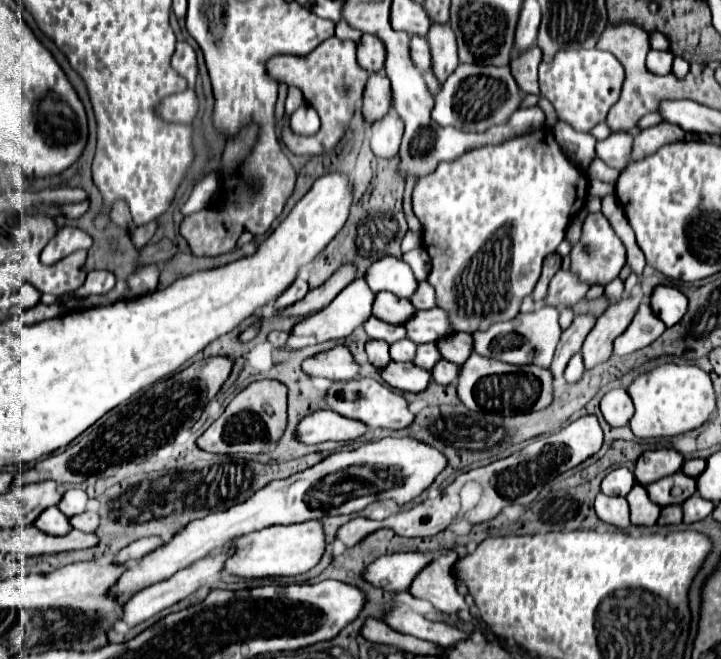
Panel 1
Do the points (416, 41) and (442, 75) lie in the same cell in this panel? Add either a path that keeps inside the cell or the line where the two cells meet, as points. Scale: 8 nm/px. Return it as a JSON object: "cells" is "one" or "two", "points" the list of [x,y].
{"cells":"two","points":[[426,36],[426,39],[428,40],[431,49],[431,69]]}

